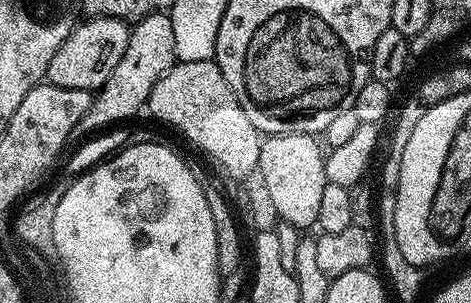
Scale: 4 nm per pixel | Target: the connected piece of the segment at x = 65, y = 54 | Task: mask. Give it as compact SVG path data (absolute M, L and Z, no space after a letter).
M114 16L82 19L51 57L45 71L48 83L63 86L67 90L87 90L92 93L96 93L97 88L104 89L115 74L115 66L119 66L123 54L127 54L130 31L126 21Z

